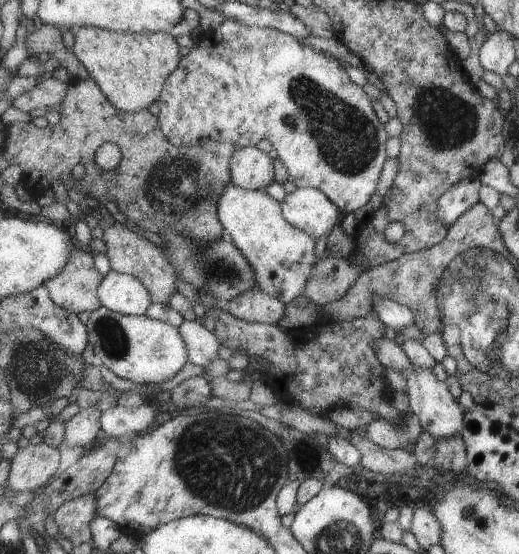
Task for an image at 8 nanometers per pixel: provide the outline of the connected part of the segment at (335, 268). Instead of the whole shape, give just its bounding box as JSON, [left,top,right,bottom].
[304,256,363,305]

